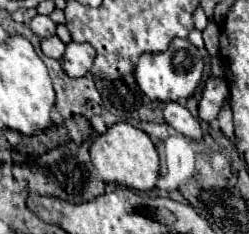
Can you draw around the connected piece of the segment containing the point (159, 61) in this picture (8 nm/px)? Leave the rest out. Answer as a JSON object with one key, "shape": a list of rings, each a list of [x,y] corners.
{"shape":[[[174,38],[166,52],[142,54],[136,64],[136,72],[134,72],[140,90],[150,100],[160,100],[160,102],[182,102],[190,98],[202,80],[204,60],[198,54],[200,54],[198,48],[182,38]]]}

